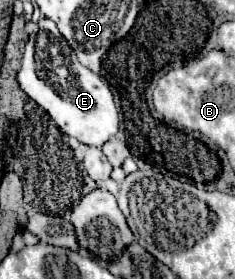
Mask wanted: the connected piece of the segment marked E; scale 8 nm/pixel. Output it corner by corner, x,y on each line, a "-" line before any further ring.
48,18
38,22
36,34
30,34
30,40
26,42
18,82
26,96
44,108
64,134
82,144
100,148
118,134
118,110
106,78
94,74
74,58
74,50

